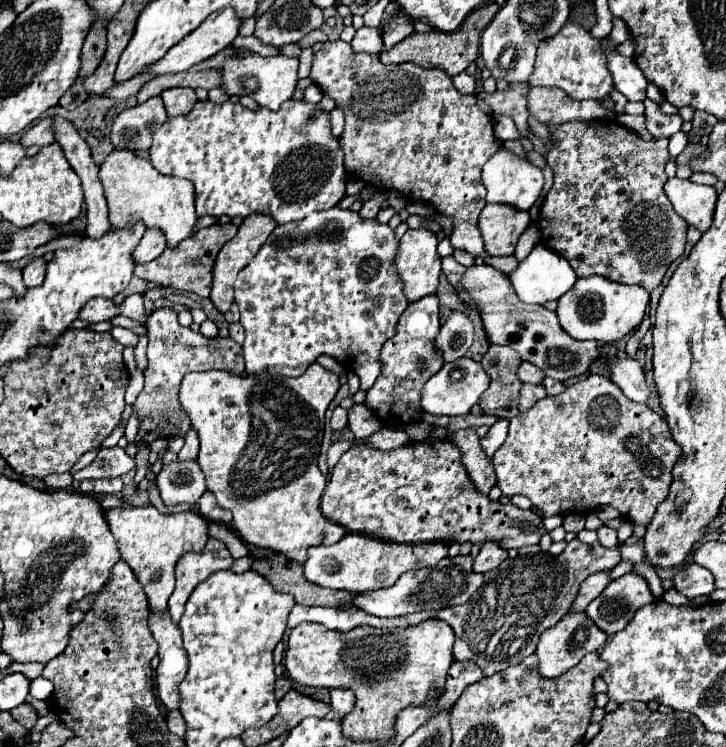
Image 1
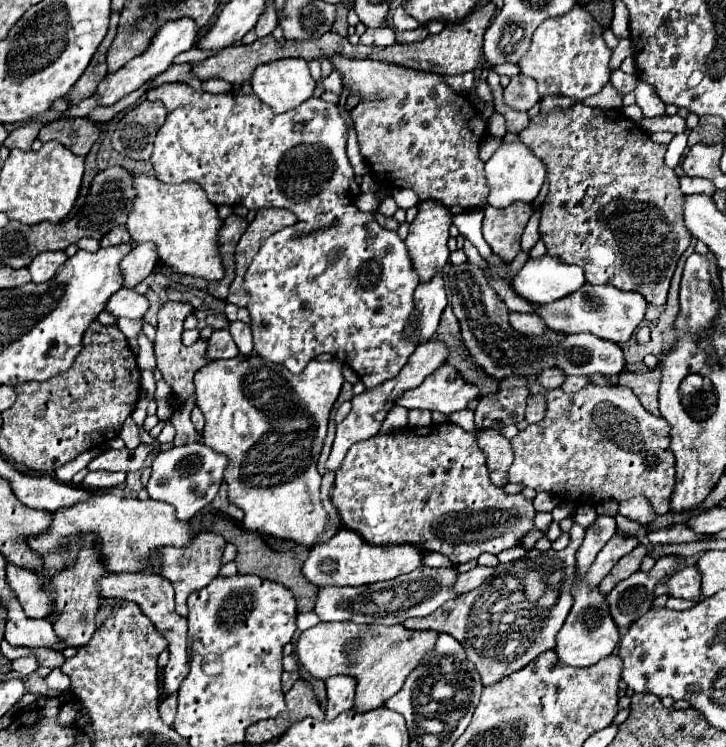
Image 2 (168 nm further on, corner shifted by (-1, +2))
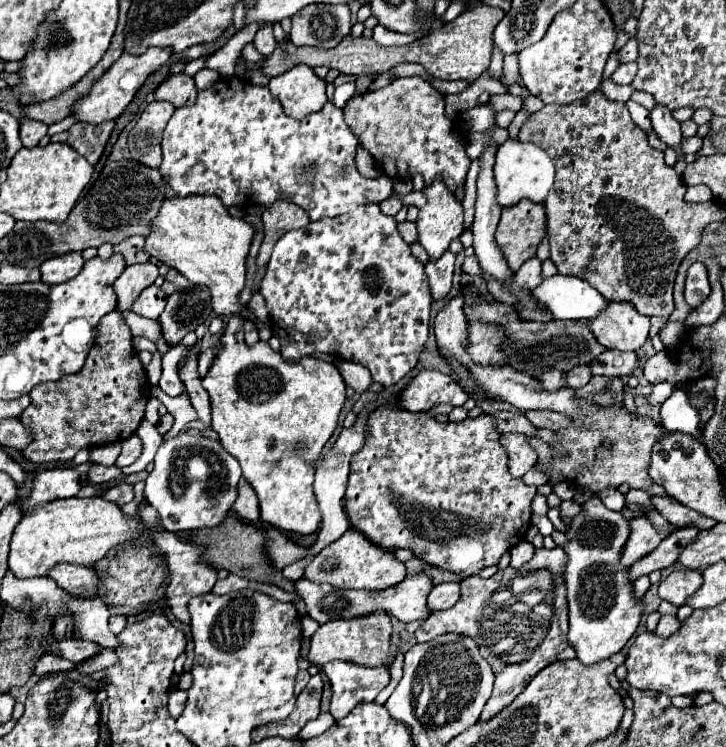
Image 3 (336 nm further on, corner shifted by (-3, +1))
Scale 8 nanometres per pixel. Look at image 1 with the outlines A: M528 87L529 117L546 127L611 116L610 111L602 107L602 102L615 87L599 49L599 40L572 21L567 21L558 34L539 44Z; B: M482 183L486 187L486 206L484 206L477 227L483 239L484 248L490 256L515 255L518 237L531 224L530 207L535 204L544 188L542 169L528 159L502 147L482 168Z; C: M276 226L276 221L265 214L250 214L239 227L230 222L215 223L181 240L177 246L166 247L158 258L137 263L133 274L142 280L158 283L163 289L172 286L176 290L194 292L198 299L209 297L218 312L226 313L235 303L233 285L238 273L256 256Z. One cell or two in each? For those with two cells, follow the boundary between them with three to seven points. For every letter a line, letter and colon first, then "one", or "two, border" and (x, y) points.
A: two, border (529, 87), (560, 87), (572, 99), (596, 99), (601, 103)
B: two, border (486, 203), (502, 203), (527, 211)
C: two, border (238, 227), (235, 234), (215, 255), (210, 272), (211, 287), (209, 296)

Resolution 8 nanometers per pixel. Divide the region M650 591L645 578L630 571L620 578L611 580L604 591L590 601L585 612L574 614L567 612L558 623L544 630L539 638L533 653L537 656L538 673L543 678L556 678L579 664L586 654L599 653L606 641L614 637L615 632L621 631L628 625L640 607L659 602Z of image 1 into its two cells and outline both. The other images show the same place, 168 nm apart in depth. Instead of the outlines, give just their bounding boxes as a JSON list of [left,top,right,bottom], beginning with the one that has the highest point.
[[585,571,659,637],[533,612,609,679]]

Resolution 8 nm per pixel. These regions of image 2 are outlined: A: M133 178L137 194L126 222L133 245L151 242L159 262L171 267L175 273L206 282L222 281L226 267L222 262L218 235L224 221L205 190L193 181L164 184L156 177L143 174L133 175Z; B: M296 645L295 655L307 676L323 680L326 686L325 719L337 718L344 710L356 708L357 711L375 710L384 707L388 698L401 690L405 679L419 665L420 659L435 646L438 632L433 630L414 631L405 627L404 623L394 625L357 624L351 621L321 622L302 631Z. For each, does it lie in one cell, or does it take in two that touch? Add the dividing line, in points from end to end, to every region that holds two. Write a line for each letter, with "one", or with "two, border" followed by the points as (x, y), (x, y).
A: one
B: two, border (324, 681), (329, 675), (335, 673), (352, 675), (356, 680), (353, 698), (354, 706)

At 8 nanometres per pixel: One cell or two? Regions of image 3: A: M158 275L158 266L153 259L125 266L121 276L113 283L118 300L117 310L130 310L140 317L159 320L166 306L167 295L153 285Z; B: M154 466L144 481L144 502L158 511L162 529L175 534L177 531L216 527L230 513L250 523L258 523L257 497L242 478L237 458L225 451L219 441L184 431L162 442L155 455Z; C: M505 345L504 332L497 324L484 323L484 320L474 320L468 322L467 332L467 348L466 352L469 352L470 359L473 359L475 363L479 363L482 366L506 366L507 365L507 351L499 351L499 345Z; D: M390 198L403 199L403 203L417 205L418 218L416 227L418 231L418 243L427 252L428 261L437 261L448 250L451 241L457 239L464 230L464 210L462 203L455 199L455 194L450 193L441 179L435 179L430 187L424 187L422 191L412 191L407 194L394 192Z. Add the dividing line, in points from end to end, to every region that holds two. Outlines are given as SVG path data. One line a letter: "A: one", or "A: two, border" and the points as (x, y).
A: two, border (152, 285), (145, 287), (134, 298), (130, 310)
B: two, border (242, 478), (237, 483), (237, 494), (232, 502), (231, 512)
C: one
D: one

